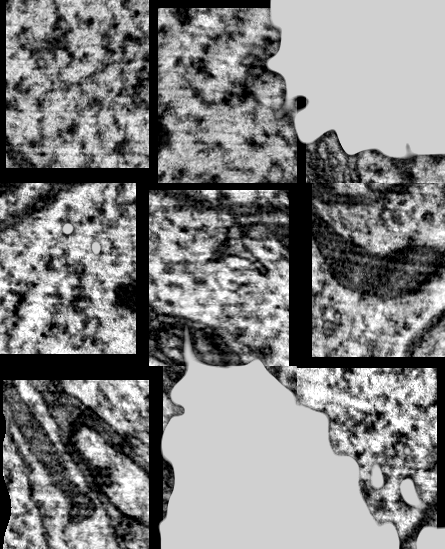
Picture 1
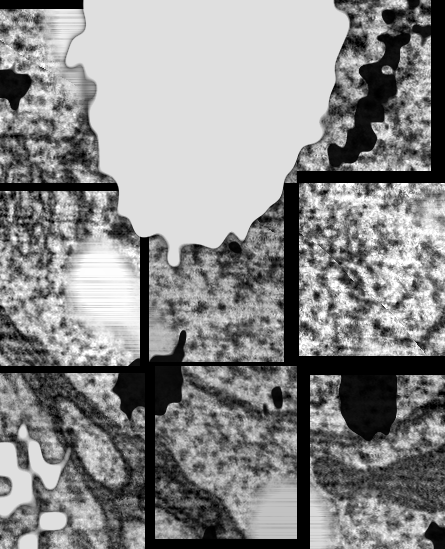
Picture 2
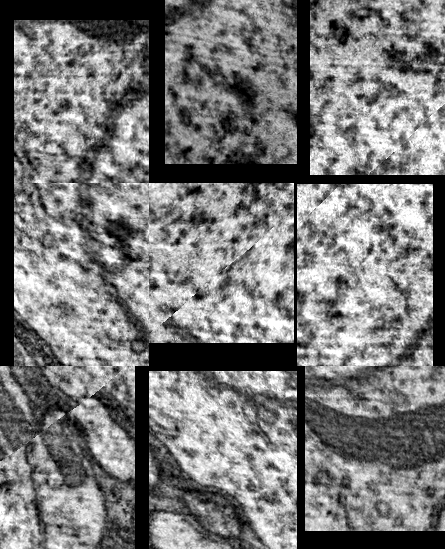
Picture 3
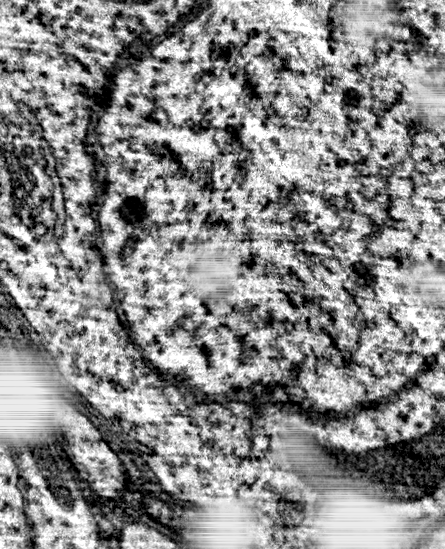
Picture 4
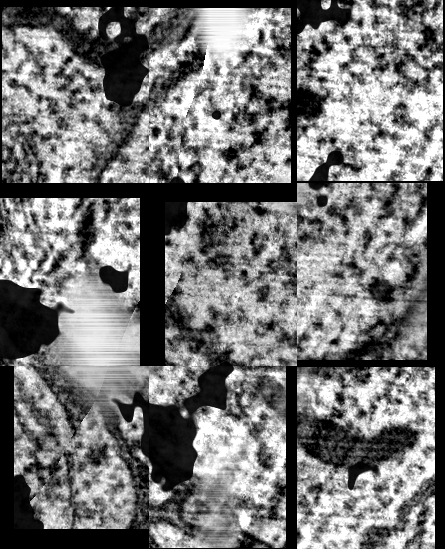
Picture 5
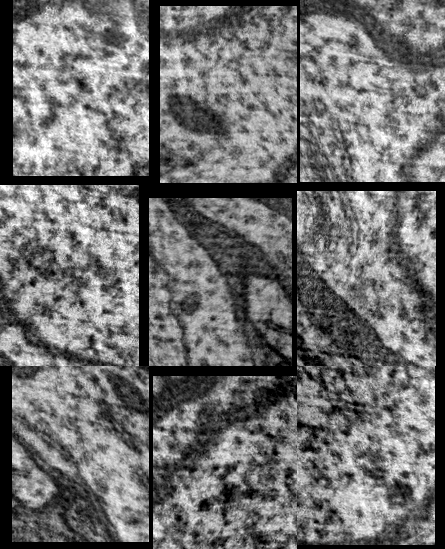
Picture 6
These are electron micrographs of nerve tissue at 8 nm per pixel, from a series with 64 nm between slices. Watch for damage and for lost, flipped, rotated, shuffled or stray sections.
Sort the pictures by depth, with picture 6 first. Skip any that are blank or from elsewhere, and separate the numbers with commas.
6, 5, 1, 3, 4, 2

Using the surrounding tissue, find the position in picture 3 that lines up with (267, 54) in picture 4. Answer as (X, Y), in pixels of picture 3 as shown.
(260, 62)

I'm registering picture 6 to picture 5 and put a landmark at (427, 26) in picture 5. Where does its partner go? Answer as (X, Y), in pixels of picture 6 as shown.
(139, 55)

